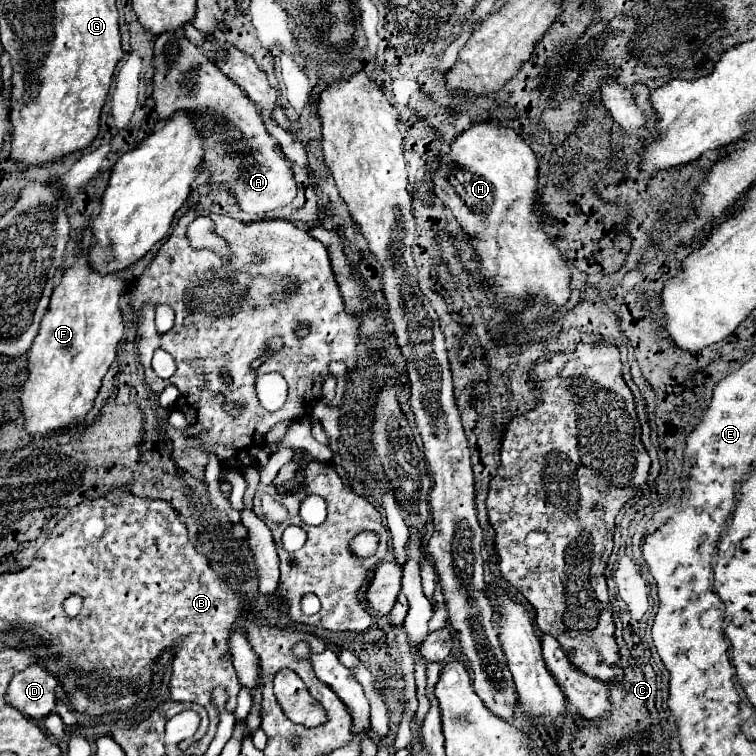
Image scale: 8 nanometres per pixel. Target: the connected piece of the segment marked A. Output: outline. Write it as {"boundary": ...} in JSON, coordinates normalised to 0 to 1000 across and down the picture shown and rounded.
{"boundary":[[[238,49],[235,60],[238,73],[230,86],[222,83],[217,67],[206,75],[201,128],[209,155],[220,160],[225,152],[243,147],[257,157],[270,181],[270,213],[265,224],[278,229],[278,245],[307,250],[320,279],[341,284],[381,271],[392,261],[389,231],[373,197],[354,179],[339,139],[246,49]]]}

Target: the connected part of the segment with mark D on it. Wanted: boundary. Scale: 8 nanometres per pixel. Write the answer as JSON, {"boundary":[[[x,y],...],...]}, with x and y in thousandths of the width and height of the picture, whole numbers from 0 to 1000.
{"boundary":[[[42,880],[16,896],[5,925],[34,948],[56,954],[74,935],[74,906],[77,901],[56,880]]]}

